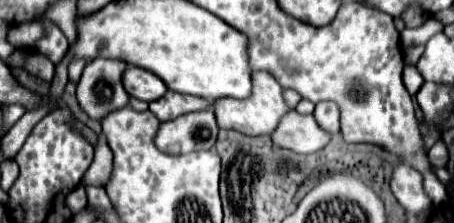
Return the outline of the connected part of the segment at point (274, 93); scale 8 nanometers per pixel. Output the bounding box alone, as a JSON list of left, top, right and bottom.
[214,71,288,135]

